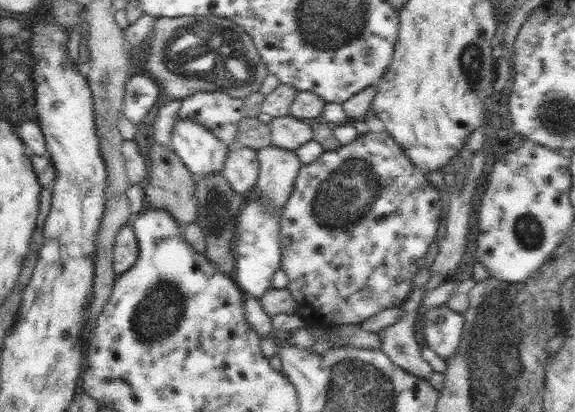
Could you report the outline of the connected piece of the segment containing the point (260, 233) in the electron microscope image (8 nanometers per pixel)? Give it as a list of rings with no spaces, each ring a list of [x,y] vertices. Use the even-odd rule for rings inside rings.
[[[262,200],[250,202],[240,211],[234,232],[235,283],[244,293],[260,298],[272,287],[272,276],[281,268],[280,209],[269,209]]]

